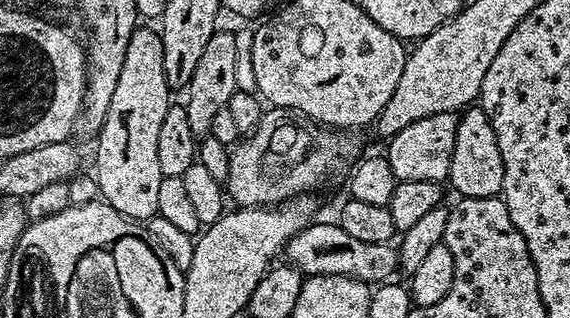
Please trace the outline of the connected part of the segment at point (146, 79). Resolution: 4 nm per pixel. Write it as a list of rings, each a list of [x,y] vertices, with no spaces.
[[[136,26],[129,37],[129,49],[125,53],[125,62],[121,65],[121,77],[117,89],[113,92],[113,101],[109,101],[109,113],[105,125],[99,130],[95,143],[95,169],[93,176],[99,183],[102,202],[108,203],[117,213],[127,219],[146,221],[159,214],[157,200],[159,186],[164,175],[157,162],[157,137],[161,133],[161,121],[165,113],[173,106],[173,89],[165,77],[165,57],[163,56],[163,36],[151,27]]]

